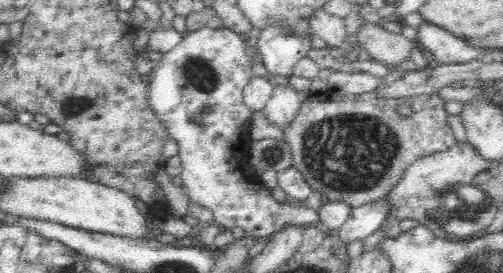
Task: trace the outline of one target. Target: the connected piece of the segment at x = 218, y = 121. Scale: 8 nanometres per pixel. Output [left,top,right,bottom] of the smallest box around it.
[146,26,322,239]

